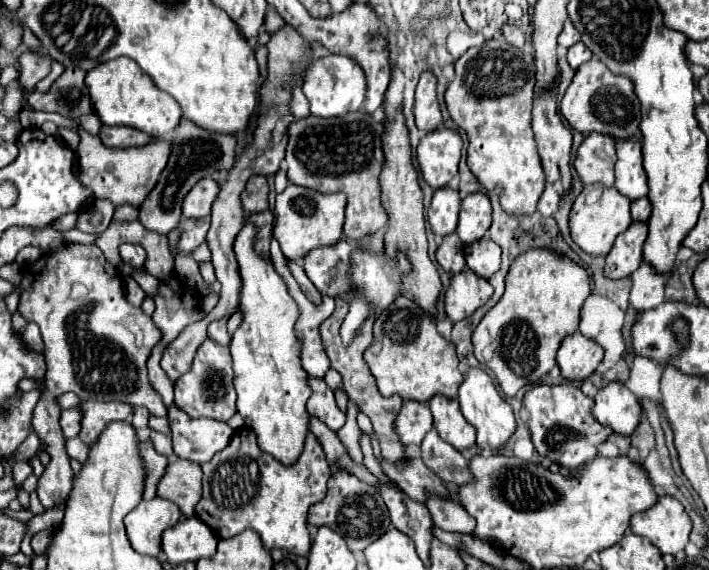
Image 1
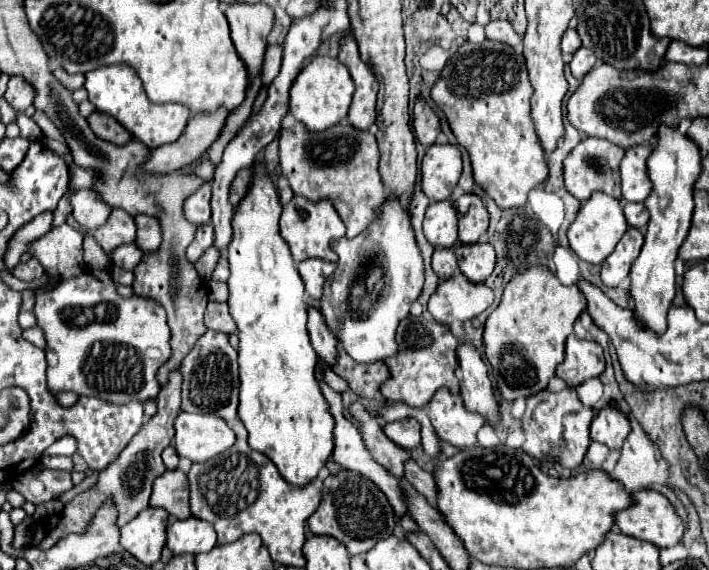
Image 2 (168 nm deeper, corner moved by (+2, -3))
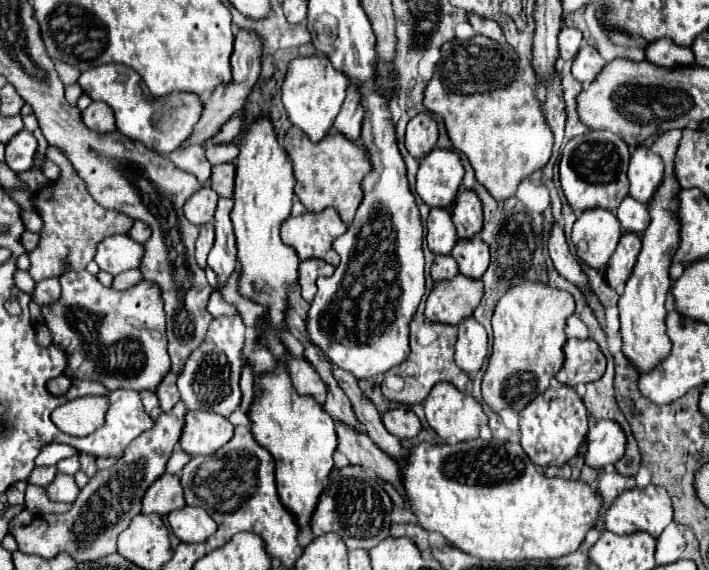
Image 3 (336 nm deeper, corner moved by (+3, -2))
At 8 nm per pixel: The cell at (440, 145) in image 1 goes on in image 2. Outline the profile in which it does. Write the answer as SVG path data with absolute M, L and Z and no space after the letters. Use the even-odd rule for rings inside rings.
M435 143L427 149L421 163L421 187L433 201L451 197L461 175L461 151L449 143Z

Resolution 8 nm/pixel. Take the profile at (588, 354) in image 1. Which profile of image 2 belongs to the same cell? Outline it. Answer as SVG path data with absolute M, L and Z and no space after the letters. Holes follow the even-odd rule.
M575 335L567 337L565 359L561 365L557 365L557 375L569 387L577 387L587 379L601 375L603 369L605 369L605 357L599 343L577 339Z

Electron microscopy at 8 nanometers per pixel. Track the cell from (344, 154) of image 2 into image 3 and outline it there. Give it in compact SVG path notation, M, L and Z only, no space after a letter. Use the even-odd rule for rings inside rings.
M296 126L288 130L284 138L284 148L294 162L294 174L298 180L296 196L306 206L306 210L320 212L332 206L340 214L344 224L352 224L352 218L362 198L360 182L370 170L370 162L364 154L364 148L344 138L340 132L330 132L318 144L312 144L308 136L304 136L304 132Z

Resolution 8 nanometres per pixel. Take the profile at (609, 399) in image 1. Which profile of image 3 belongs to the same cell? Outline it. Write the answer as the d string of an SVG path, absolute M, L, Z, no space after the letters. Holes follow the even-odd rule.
M598 422L588 432L584 462L590 468L606 468L624 456L624 446L626 436L616 422Z

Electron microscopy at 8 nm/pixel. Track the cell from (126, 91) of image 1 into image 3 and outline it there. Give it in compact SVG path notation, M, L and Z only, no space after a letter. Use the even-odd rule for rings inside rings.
M102 64L102 66L90 68L82 72L78 84L92 100L102 100L114 110L116 128L124 136L142 142L146 148L158 154L168 154L176 150L184 140L188 140L204 108L198 94L192 94L192 92L172 92L170 106L166 100L152 98L148 88L142 84L142 78L124 64Z

